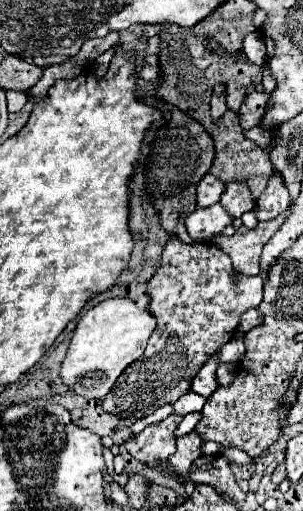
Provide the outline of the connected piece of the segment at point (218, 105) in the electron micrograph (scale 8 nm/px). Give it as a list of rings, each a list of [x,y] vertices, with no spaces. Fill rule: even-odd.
[[[216,85],[214,87],[214,93],[212,93],[212,101],[210,101],[210,107],[212,107],[212,119],[220,119],[228,107],[226,107],[226,97],[224,97],[224,85]]]

